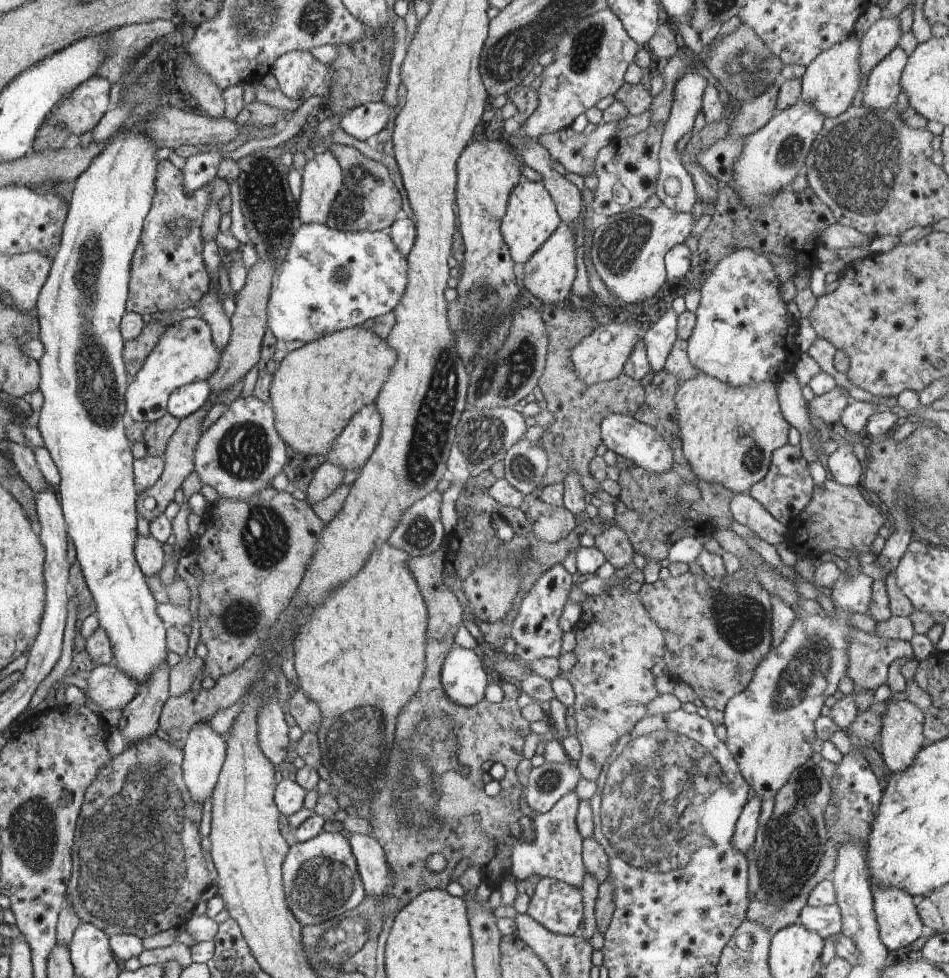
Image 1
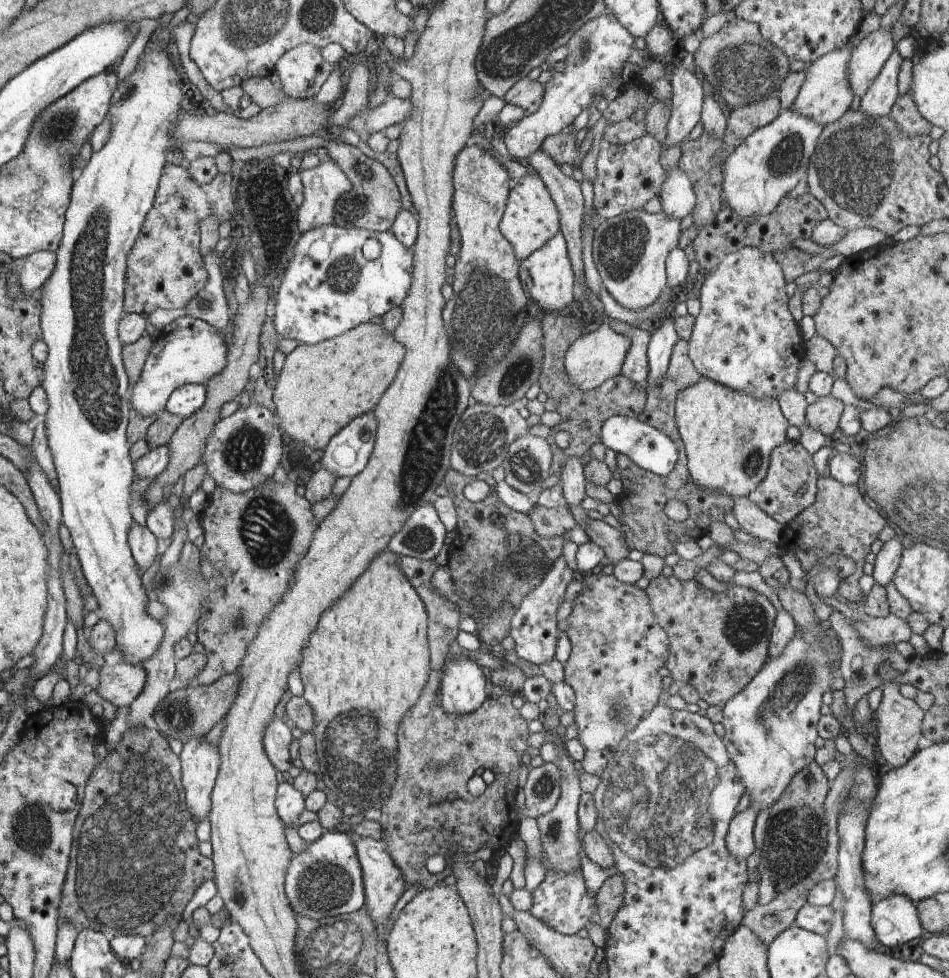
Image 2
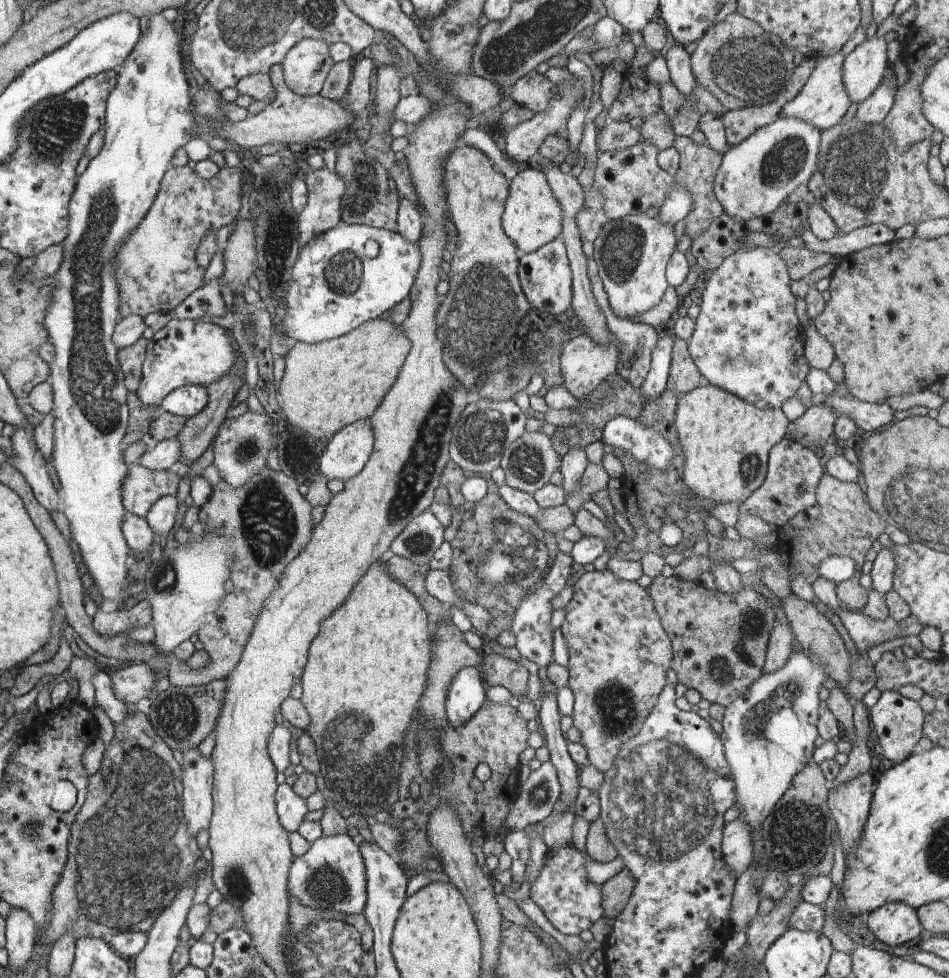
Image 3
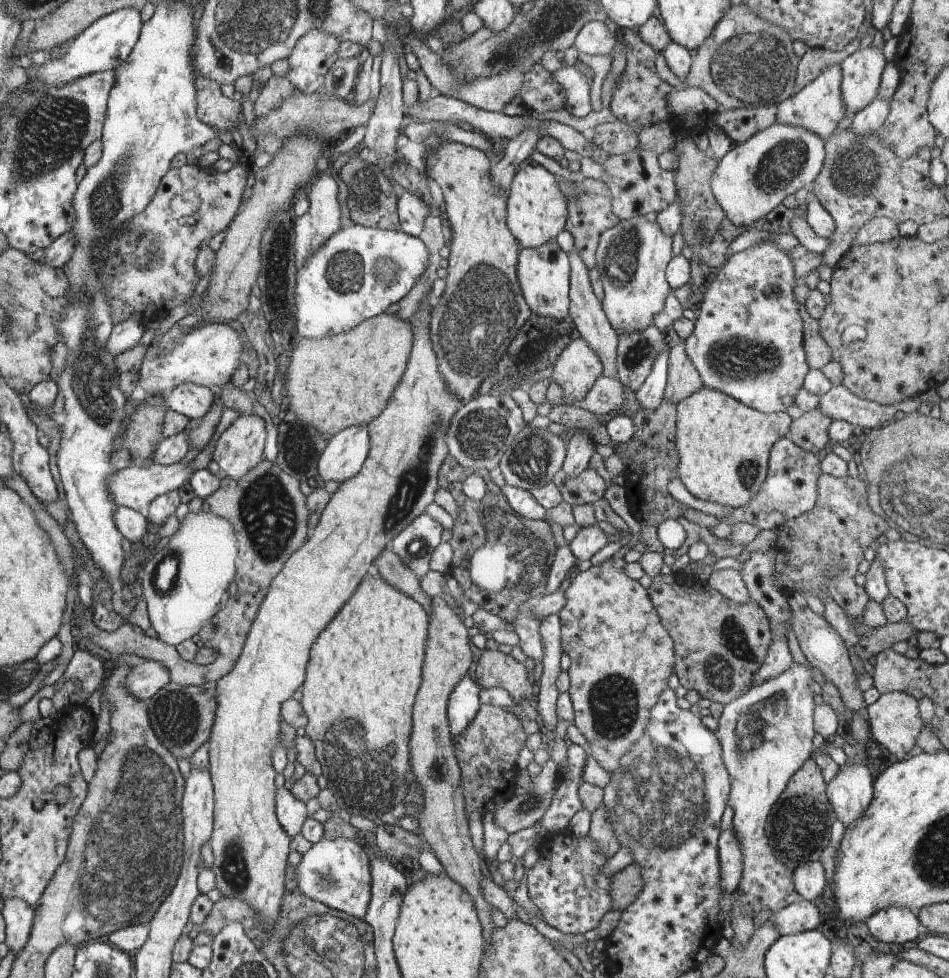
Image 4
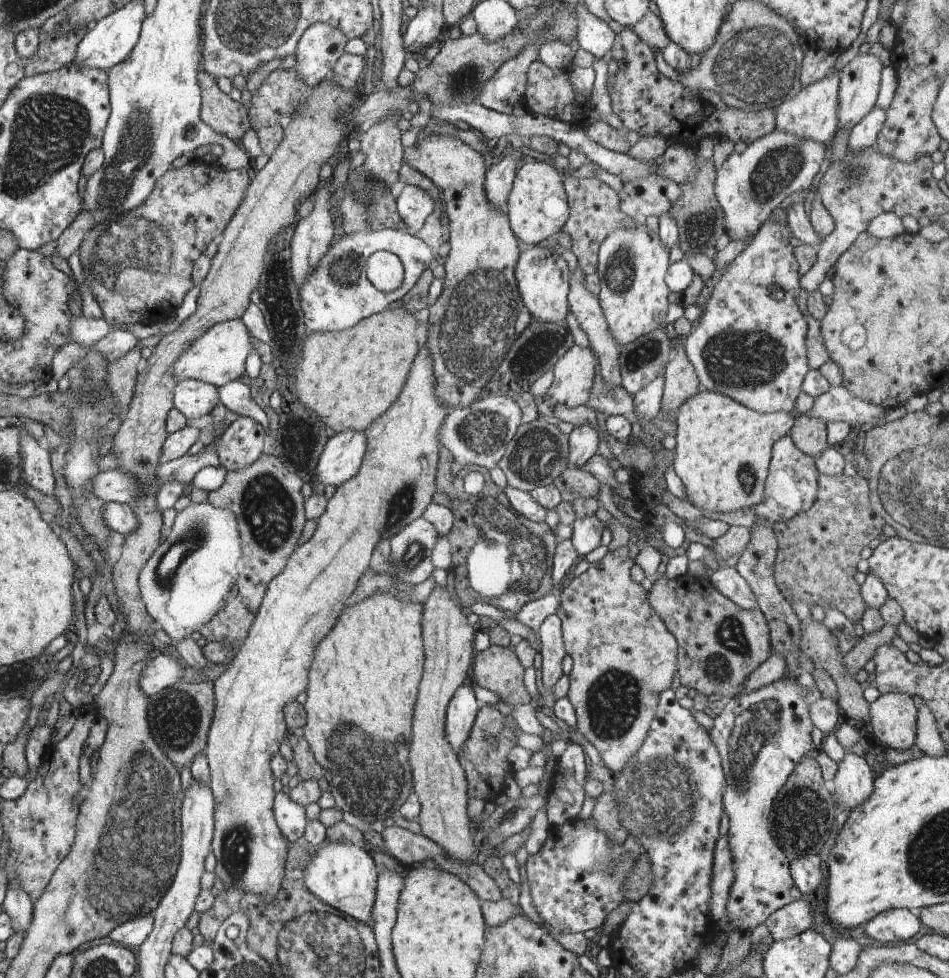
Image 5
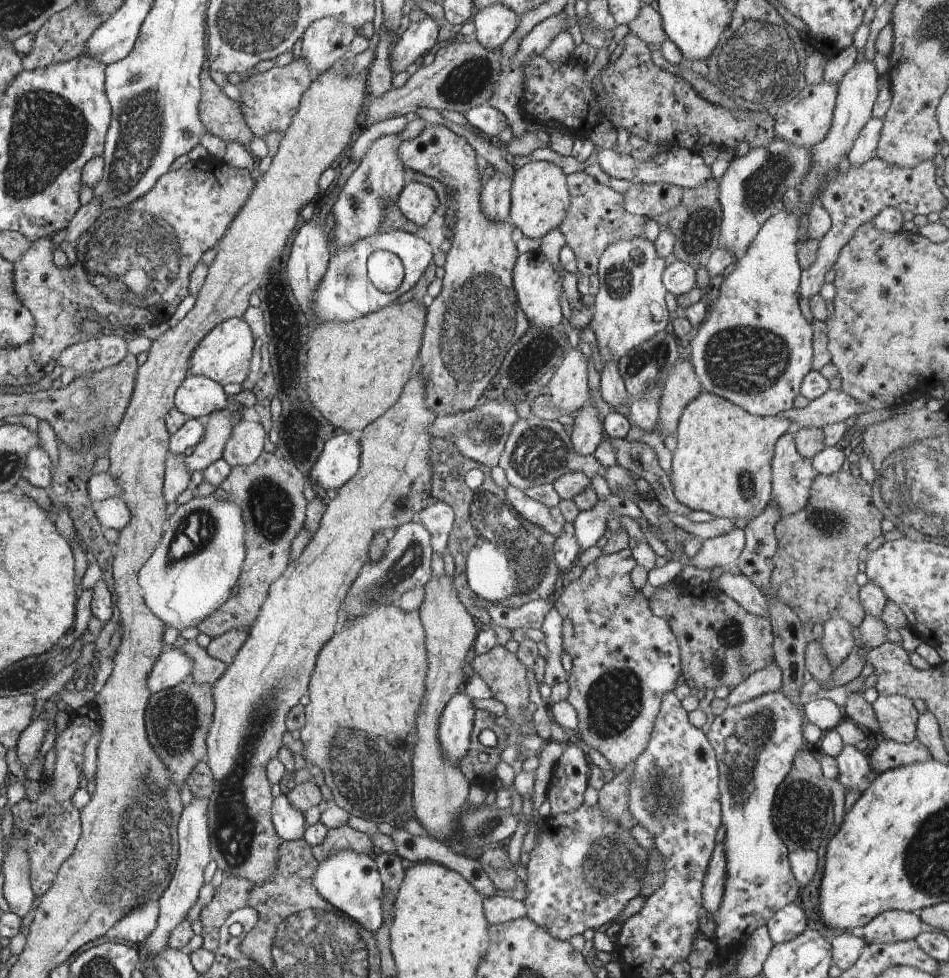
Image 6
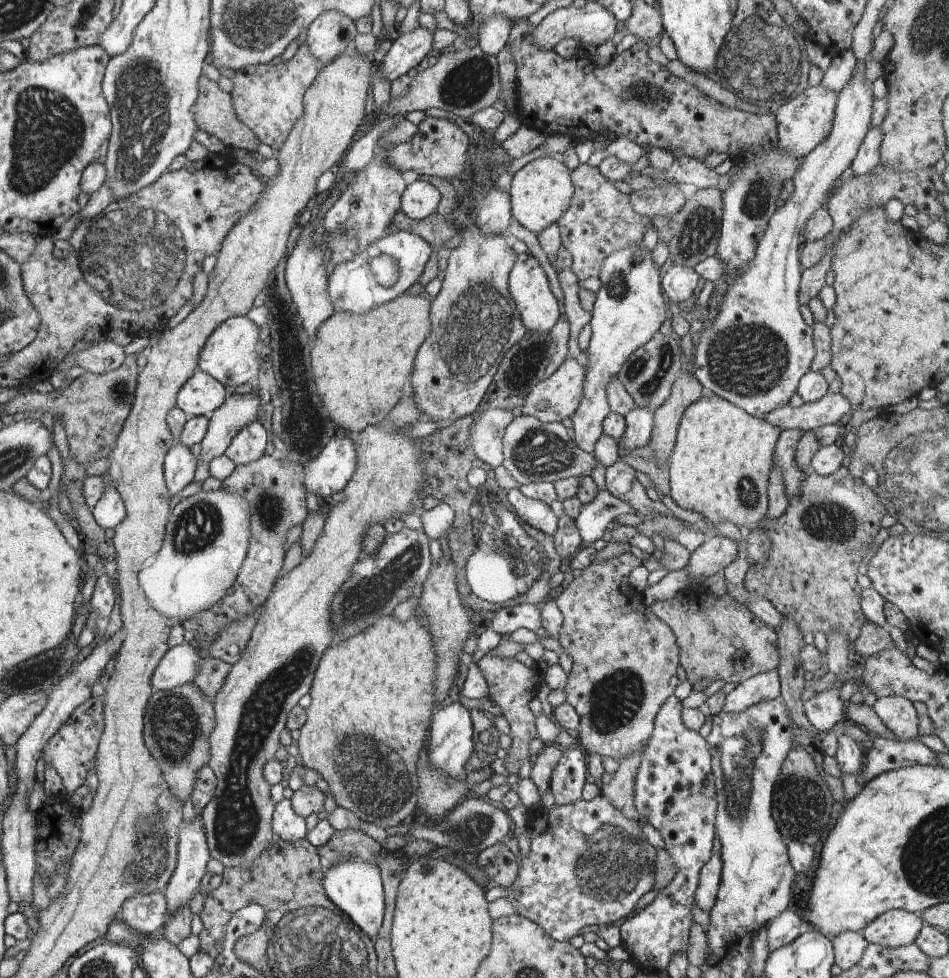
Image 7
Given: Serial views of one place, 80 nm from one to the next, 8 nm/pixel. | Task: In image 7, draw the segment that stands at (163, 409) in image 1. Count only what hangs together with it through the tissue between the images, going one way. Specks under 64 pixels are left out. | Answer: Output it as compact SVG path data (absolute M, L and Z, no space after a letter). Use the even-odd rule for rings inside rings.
M234 316L220 324L215 332L208 338L204 344L203 351L199 355L198 371L206 372L220 381L224 385L233 386L248 382L254 374L258 374L260 370L260 358L256 352L256 344L258 344L258 326L244 316Z

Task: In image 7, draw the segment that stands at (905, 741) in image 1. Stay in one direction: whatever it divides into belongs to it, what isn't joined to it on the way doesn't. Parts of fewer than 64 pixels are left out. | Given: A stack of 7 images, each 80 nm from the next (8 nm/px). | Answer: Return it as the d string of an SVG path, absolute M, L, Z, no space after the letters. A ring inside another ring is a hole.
M900 695L879 697L873 710L884 726L901 741L909 741L918 735L919 716L912 701Z

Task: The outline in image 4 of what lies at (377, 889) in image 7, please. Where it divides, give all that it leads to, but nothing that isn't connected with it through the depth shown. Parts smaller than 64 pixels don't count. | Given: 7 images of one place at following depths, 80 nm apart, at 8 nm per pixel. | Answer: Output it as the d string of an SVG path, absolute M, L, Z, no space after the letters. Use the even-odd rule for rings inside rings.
M347 837L334 840L322 839L314 843L303 855L296 869L299 889L304 895L327 904L336 916L363 919L371 902L371 856L368 849Z

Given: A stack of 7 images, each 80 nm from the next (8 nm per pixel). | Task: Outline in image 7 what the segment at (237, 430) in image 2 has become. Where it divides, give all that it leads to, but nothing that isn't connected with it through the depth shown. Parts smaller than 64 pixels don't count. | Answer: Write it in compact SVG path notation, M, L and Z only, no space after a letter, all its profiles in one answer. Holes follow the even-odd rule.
M252 422L232 438L230 446L226 448L225 456L236 465L246 465L259 460L268 446L266 438L268 436L264 426L260 422Z

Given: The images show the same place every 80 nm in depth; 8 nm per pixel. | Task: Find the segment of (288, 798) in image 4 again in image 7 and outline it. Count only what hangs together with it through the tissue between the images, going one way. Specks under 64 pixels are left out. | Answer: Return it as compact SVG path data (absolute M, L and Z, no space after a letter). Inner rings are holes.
M286 798L276 804L272 827L277 838L288 842L305 839L308 833L306 820L294 812L291 802Z

